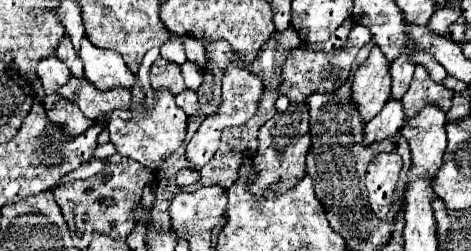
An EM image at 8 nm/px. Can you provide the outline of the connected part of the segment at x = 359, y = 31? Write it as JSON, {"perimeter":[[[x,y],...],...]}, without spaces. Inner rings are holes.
{"perimeter":[[[353,26],[347,44],[339,50],[332,52],[309,52],[305,46],[297,46],[289,52],[283,70],[281,70],[281,84],[277,88],[277,92],[281,96],[287,96],[291,104],[305,104],[307,98],[315,92],[319,94],[327,94],[327,92],[335,92],[337,88],[341,88],[345,84],[345,80],[349,78],[349,70],[351,70],[351,62],[355,60],[357,52],[371,40],[371,34],[367,28],[363,26]]]}

